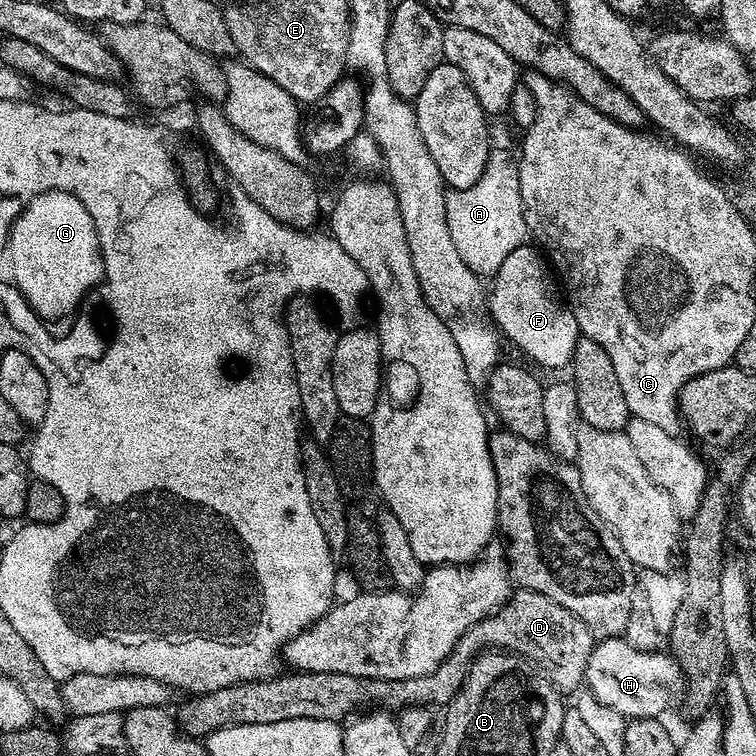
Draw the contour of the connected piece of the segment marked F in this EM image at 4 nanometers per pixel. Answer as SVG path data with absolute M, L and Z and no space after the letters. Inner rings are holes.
M526 242L510 253L506 262L502 262L496 275L491 277L490 284L492 293L486 296L486 312L488 308L492 315L491 323L498 329L499 335L505 341L508 339L514 347L521 348L534 363L544 368L571 365L576 343L582 338L580 327L571 308L561 297L560 300L556 297L557 285L549 261L531 243Z

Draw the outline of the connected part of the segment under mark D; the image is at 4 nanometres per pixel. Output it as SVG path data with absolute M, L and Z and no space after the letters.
M520 588L519 590L513 591L512 595L508 597L508 600L504 605L496 611L491 612L486 618L482 618L474 626L470 626L470 630L466 630L466 634L462 634L462 638L456 644L456 649L452 651L452 654L446 657L442 663L429 674L429 676L419 676L418 678L406 678L405 680L366 680L363 681L359 676L351 676L350 674L338 674L337 672L297 672L293 671L292 676L283 676L283 674L277 674L267 680L247 680L246 682L238 682L234 686L222 686L218 690L213 692L202 692L199 694L192 694L187 697L188 700L180 709L175 709L174 715L176 717L176 723L180 725L181 732L186 736L194 736L197 738L207 738L210 733L214 730L222 730L226 726L242 726L243 724L269 724L270 722L286 722L287 720L293 720L294 718L318 718L319 720L335 720L337 722L343 721L345 718L351 717L364 703L376 704L377 709L383 710L389 714L399 714L404 711L405 708L418 708L421 706L447 706L449 702L458 694L458 690L464 685L464 678L466 675L466 669L469 664L472 663L474 657L481 650L487 649L491 646L496 650L503 650L505 652L515 652L517 656L523 656L525 660L531 660L553 684L556 685L557 692L561 694L569 694L576 687L581 687L584 684L584 674L586 672L586 666L590 662L590 654L594 647L594 637L592 631L586 626L586 622L582 622L582 618L578 618L578 614L570 614L570 610L566 610L566 606L558 606L558 602L554 602L554 598L546 598L546 594L538 594L537 592L531 592L528 588Z

